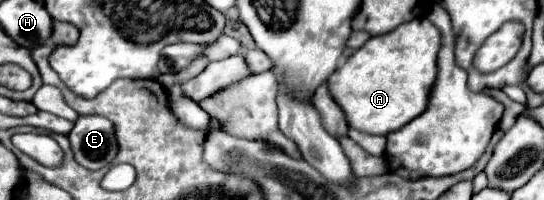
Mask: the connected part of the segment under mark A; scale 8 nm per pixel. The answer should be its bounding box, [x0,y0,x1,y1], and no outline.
[327,18,441,136]

